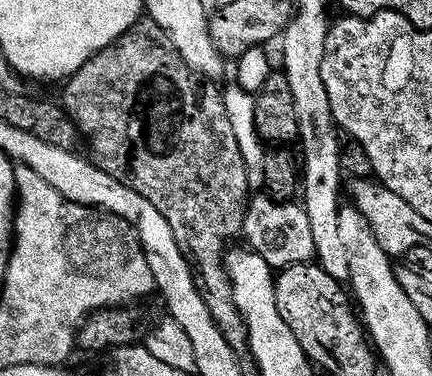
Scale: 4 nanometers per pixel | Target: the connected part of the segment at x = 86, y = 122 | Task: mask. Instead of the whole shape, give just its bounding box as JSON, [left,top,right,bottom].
[59,16,251,356]

